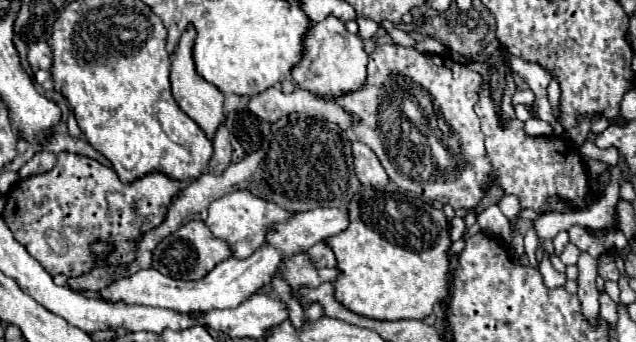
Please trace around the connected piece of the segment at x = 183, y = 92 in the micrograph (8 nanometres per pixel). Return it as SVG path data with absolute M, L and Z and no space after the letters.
M187 30L181 40L179 40L179 48L177 52L171 56L171 90L173 90L173 98L179 104L179 108L199 124L199 128L205 132L205 136L209 140L213 140L219 124L225 120L223 114L223 94L209 84L207 80L203 80L197 72L195 72L195 64L193 64L193 40L195 40L195 32Z

